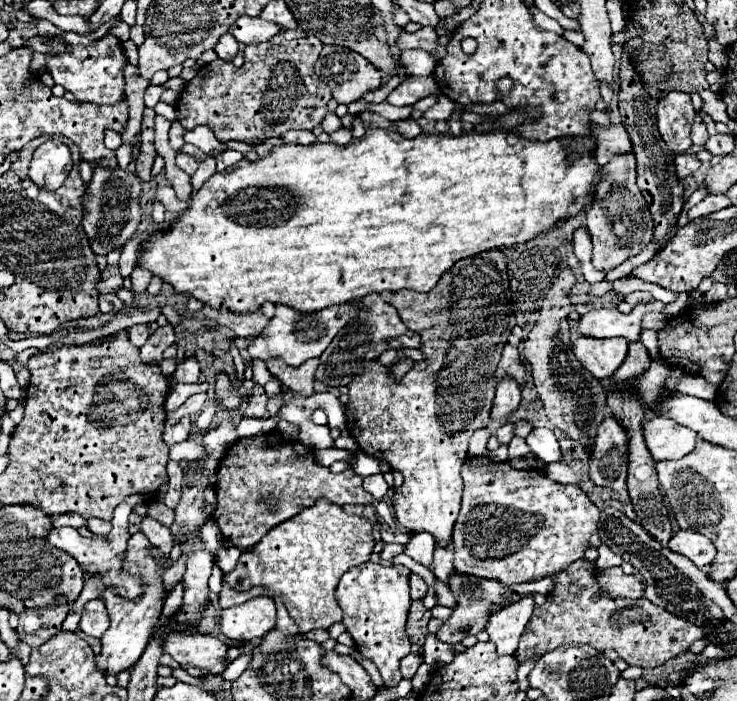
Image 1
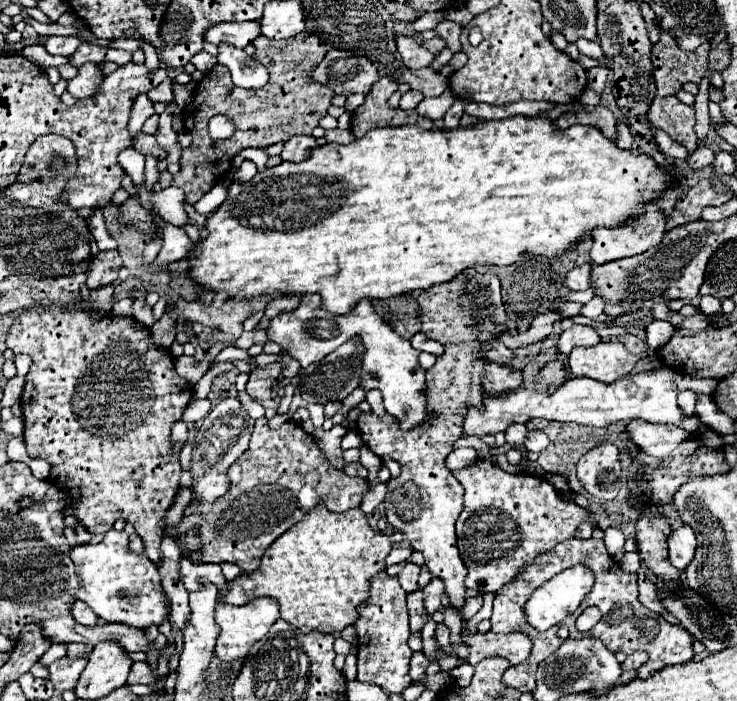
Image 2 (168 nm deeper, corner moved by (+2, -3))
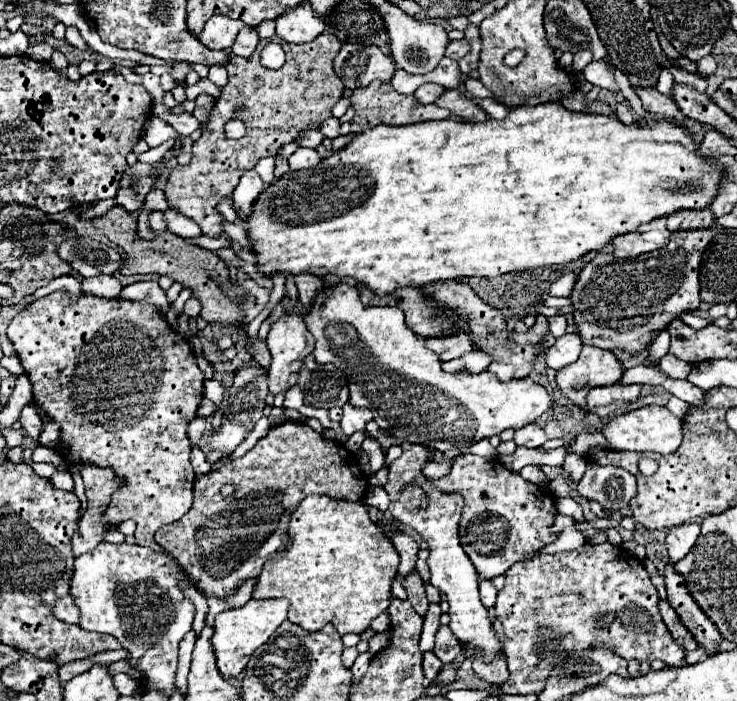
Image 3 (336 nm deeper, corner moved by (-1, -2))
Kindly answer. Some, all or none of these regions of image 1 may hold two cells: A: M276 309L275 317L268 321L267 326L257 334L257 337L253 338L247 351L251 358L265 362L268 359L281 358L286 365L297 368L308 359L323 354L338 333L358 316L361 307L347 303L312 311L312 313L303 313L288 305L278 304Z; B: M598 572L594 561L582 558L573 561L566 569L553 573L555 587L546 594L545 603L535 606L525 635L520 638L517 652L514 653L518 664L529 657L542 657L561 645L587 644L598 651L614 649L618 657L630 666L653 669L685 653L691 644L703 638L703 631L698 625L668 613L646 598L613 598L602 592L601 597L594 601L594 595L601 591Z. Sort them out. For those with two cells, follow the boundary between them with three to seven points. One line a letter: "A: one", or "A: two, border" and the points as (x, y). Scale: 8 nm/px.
A: one
B: one

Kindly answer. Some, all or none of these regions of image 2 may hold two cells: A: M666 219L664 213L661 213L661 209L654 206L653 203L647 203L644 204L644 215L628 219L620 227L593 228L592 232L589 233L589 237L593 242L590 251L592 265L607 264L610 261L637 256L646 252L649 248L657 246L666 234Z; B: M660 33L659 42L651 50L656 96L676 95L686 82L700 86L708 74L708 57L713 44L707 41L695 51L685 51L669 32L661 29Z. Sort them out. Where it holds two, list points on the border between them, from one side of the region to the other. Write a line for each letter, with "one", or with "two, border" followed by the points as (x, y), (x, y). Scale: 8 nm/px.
A: one
B: one

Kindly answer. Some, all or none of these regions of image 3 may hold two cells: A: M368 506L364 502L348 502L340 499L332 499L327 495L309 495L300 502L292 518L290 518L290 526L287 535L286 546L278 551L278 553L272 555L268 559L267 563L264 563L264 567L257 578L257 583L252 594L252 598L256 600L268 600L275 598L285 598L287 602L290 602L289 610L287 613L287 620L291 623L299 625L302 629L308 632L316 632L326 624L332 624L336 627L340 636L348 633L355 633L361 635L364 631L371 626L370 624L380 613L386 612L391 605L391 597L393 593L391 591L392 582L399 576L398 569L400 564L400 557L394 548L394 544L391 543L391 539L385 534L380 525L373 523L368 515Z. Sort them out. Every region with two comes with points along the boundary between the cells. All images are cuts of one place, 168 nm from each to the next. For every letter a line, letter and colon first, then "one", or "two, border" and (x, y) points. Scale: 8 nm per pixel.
A: one

